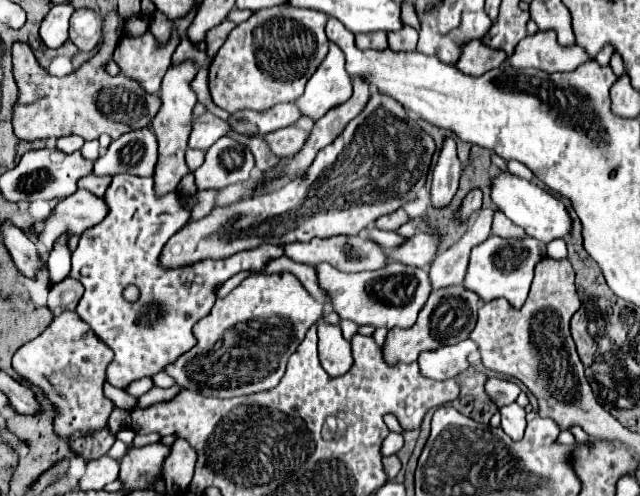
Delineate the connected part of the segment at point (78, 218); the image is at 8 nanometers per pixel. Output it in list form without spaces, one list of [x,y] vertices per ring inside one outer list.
[[[78,189],[70,197],[62,199],[54,213],[48,215],[44,231],[38,235],[38,241],[50,251],[50,245],[54,245],[54,237],[60,237],[62,233],[80,235],[86,229],[98,225],[106,215],[108,205],[104,197],[96,197],[90,191]]]

